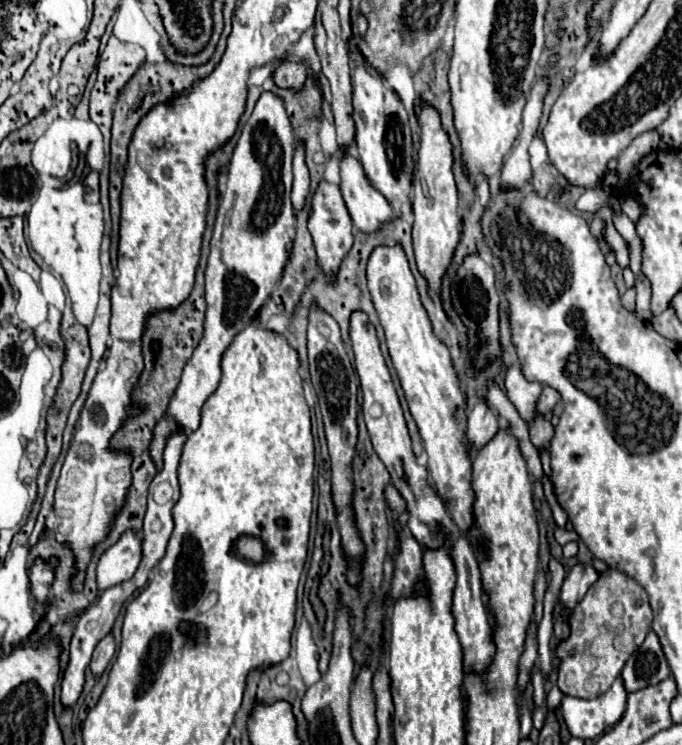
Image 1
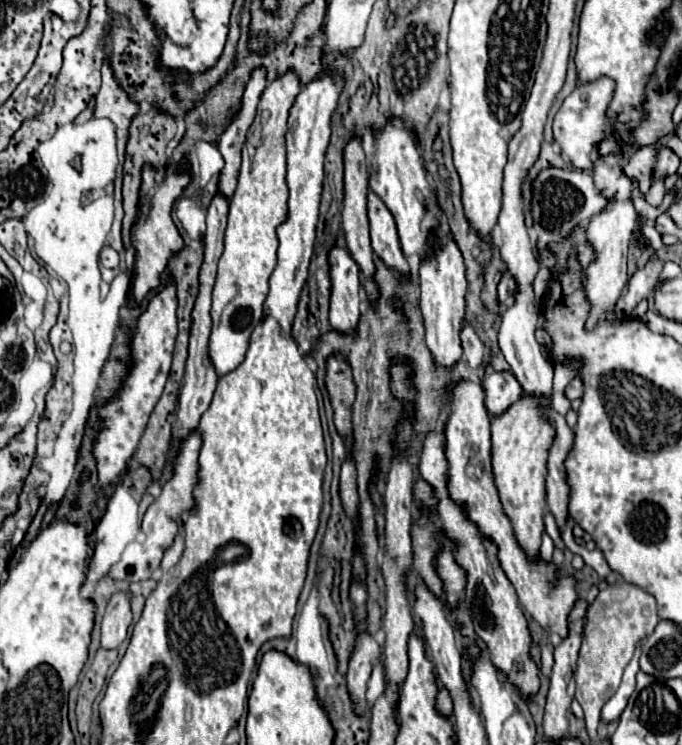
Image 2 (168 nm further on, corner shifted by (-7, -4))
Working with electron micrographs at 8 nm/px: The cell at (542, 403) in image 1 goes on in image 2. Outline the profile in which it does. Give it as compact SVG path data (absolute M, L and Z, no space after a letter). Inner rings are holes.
M575 377L575 379L567 385L567 389L565 389L565 397L567 397L569 401L573 401L573 399L579 399L581 395L583 395L583 383L581 383L579 377Z

